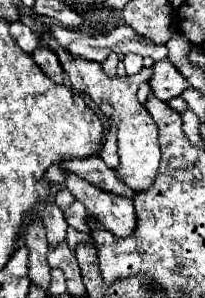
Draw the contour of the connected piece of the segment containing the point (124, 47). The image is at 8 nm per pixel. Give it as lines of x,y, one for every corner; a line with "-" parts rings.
52,25
52,35
62,43
72,55
80,55
92,61
104,61
110,53
128,55
136,53
140,57
152,57
154,61
162,61
168,57
166,45
156,45
144,35
138,35
132,27
120,25
106,33
86,33
78,29
66,29
60,25

